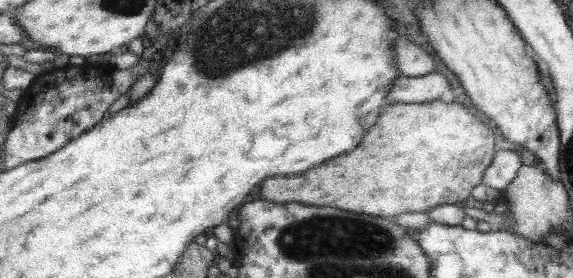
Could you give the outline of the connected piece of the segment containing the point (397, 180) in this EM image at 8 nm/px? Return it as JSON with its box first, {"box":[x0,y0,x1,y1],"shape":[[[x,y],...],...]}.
{"box":[261,99,495,218],"shape":[[[439,99],[421,104],[388,104],[378,118],[379,124],[367,132],[363,144],[355,152],[337,156],[319,164],[311,170],[311,194],[309,194],[309,172],[299,176],[277,176],[267,178],[261,188],[261,198],[273,200],[275,204],[301,202],[309,206],[333,206],[347,208],[353,212],[367,212],[373,216],[393,218],[407,212],[425,212],[446,205],[463,205],[471,198],[471,192],[483,183],[487,168],[493,162],[495,134],[473,115],[473,110],[453,99]]]}

